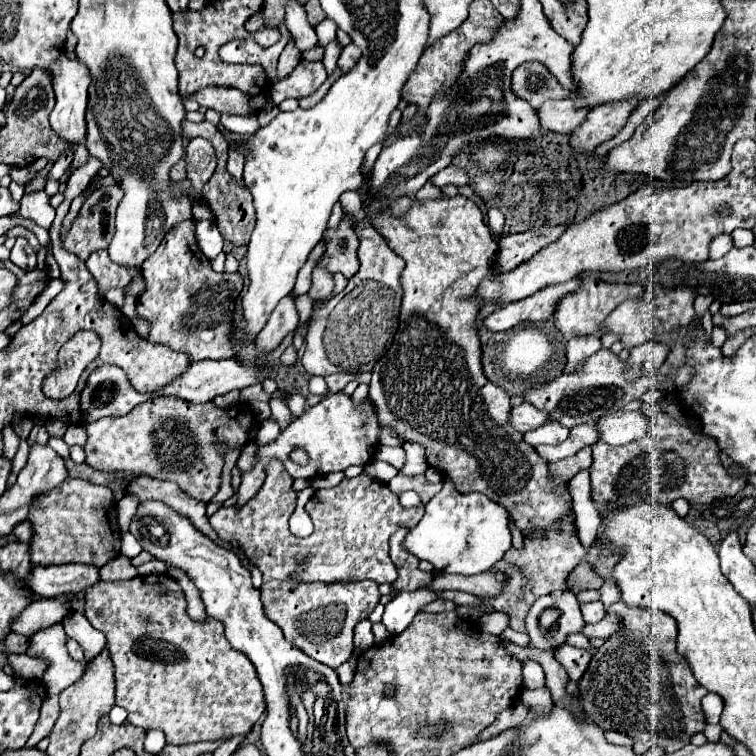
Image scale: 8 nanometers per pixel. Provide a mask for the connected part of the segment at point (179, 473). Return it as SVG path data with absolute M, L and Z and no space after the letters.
M155 396L124 416L89 423L85 462L105 472L121 470L169 480L191 498L209 502L221 486L225 452L245 446L251 426L255 426L255 414L249 404L217 408L213 402L193 404L177 396Z

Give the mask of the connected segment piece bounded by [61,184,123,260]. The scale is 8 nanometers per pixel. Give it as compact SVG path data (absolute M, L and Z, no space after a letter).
M115 184L113 186L101 186L95 192L91 192L89 198L85 200L85 204L81 206L79 214L71 222L69 230L61 236L61 246L65 250L73 252L75 256L79 256L81 260L87 260L89 254L95 250L109 248L113 234L115 234L115 210L117 210L117 204L121 198L123 198L123 190L119 190Z

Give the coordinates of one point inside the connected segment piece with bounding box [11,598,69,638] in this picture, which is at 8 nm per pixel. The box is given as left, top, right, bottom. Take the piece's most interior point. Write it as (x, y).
(44, 613)

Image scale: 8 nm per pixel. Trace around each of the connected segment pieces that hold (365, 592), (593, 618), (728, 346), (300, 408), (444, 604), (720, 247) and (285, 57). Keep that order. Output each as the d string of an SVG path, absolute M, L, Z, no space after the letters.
M295 578L287 580L269 580L261 586L261 602L265 614L275 620L285 638L299 646L313 660L331 666L337 670L353 652L353 626L367 618L369 612L379 602L381 594L377 584L371 580L359 582L297 582Z
M597 600L589 604L581 604L581 612L583 612L585 622L599 622L605 616L605 606Z
M745 330L745 332L739 332L737 336L733 336L733 338L729 338L723 346L721 346L721 352L723 352L723 356L733 356L735 352L737 352L737 348L741 346L741 342L745 342L745 338L751 334L751 330Z
M290 394L288 407L295 417L299 417L306 410L306 400L300 394Z
M435 600L429 606L425 606L423 610L425 612L449 612L449 610L455 610L455 602L451 602L451 600Z
M719 235L709 246L709 258L716 260L723 257L723 254L725 254L727 250L730 250L732 246L733 243L730 235Z
M289 38L287 46L283 48L283 54L281 54L281 58L279 58L279 66L277 66L277 70L279 70L279 80L285 78L299 62L301 62L301 52L297 50L295 40Z

